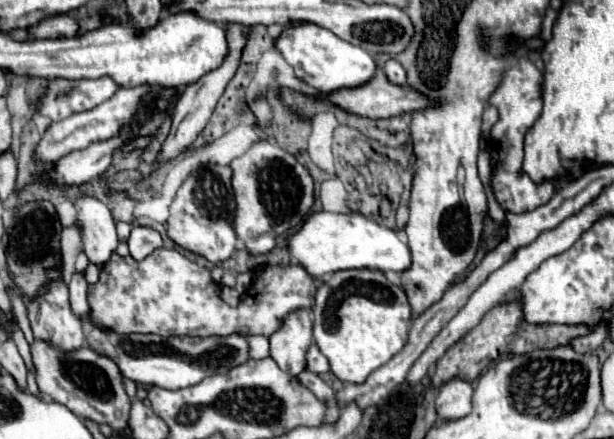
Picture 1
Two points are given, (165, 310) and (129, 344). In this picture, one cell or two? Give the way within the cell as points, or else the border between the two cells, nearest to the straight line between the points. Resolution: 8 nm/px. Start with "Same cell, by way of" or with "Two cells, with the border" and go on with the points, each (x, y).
Two cells, with the border (90, 327), (111, 329), (121, 334), (153, 333), (163, 336), (191, 335), (198, 337), (226, 336), (232, 333), (241, 335)

